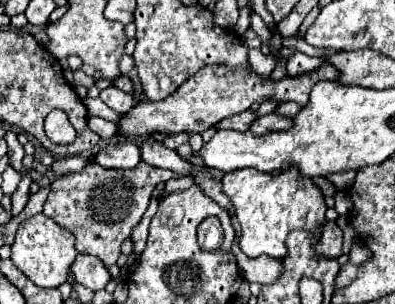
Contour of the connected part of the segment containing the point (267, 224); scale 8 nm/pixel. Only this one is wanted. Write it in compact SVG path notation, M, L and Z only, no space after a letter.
M288 167L288 171L278 173L260 173L256 169L232 171L222 177L222 191L230 197L236 209L242 229L240 249L246 257L268 255L282 259L286 255L286 235L296 229L312 231L316 237L322 235L320 225L324 223L326 213L324 195L312 179L304 179L296 167Z

